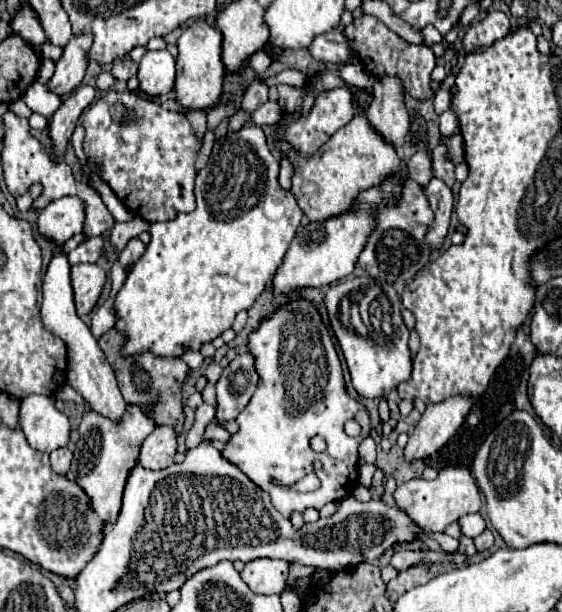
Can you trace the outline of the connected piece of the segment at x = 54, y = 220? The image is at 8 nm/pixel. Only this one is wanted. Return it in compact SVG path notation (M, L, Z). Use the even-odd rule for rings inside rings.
M61 197L51 201L39 215L37 227L41 235L53 243L65 243L75 233L83 231L85 221L85 203L81 197Z

